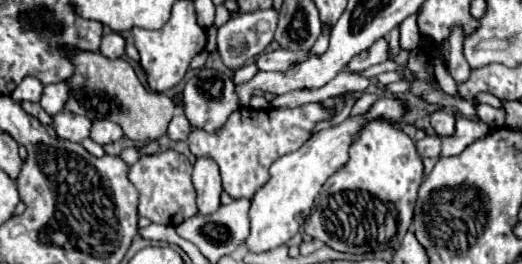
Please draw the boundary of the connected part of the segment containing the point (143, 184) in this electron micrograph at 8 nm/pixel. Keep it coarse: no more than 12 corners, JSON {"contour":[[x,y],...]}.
{"contour":[[172,149],[140,157],[128,179],[138,215],[178,225],[198,207],[190,161]]}

